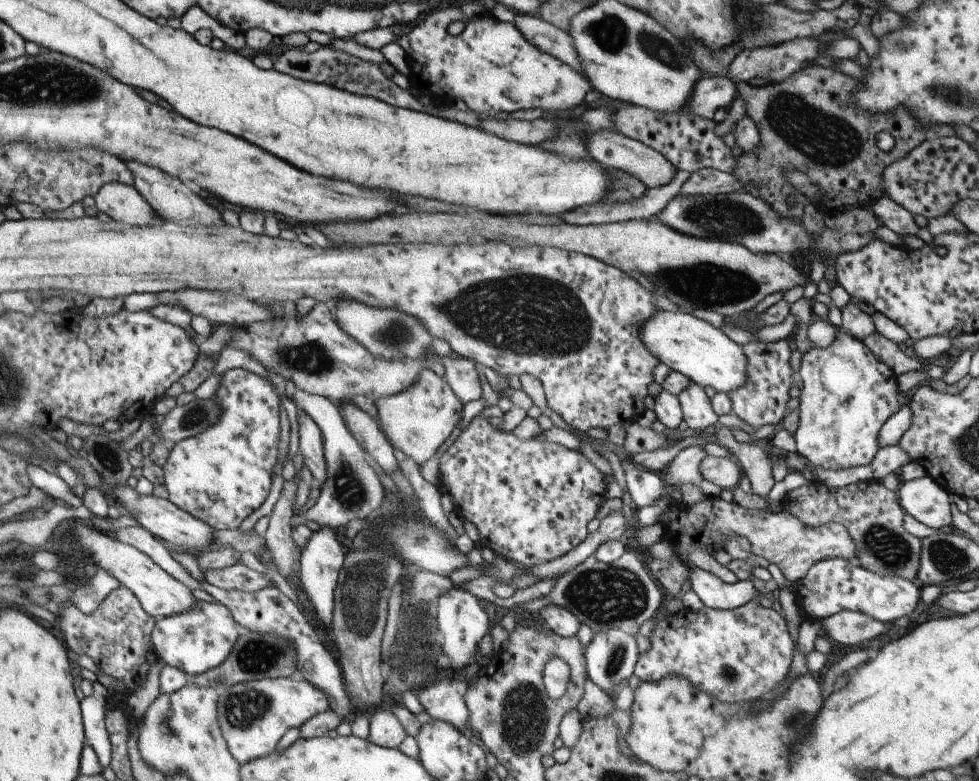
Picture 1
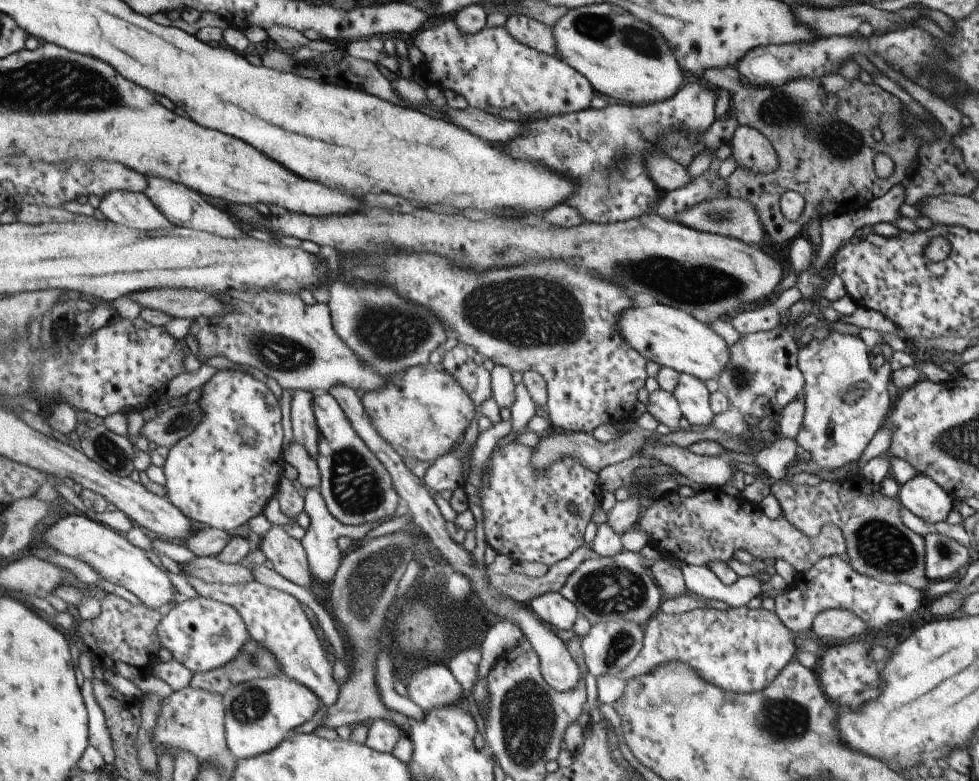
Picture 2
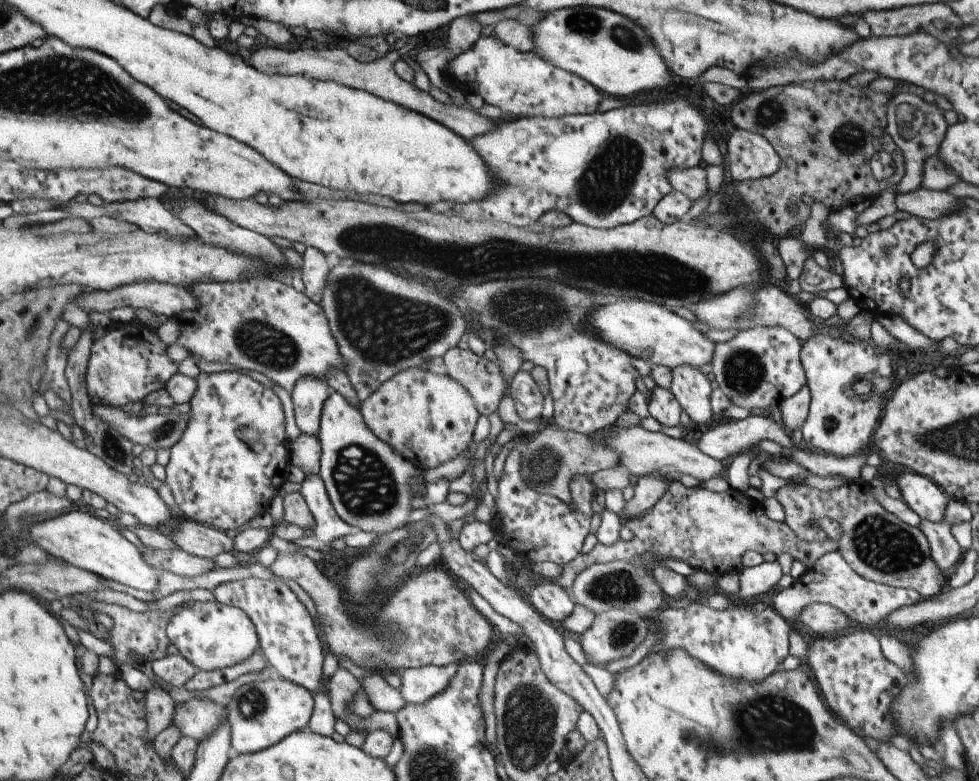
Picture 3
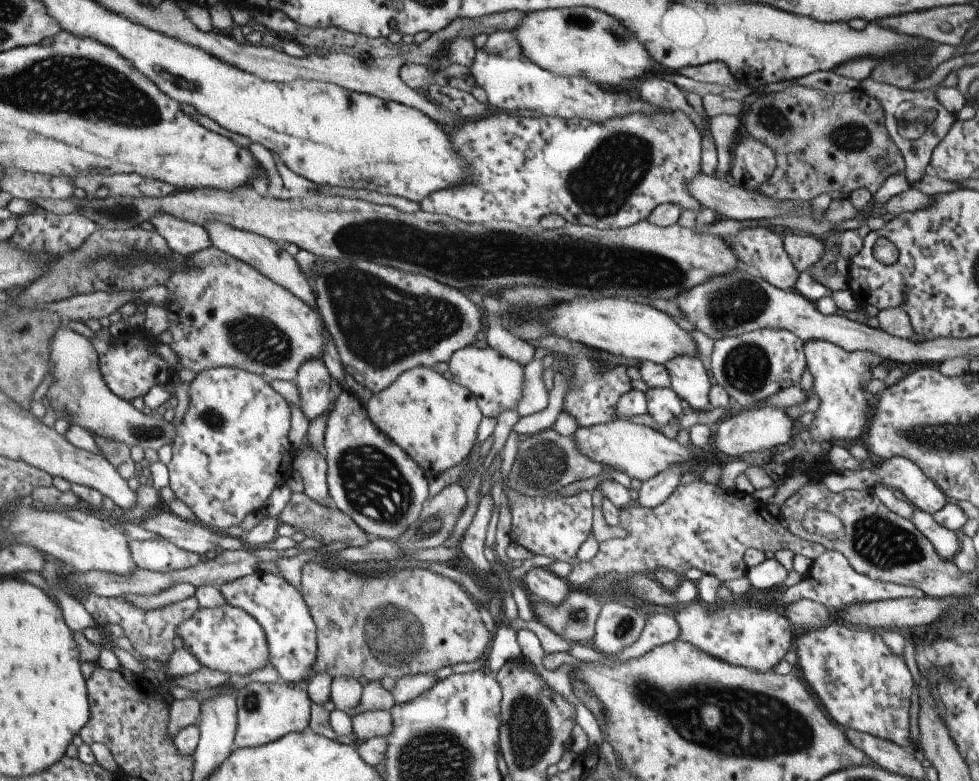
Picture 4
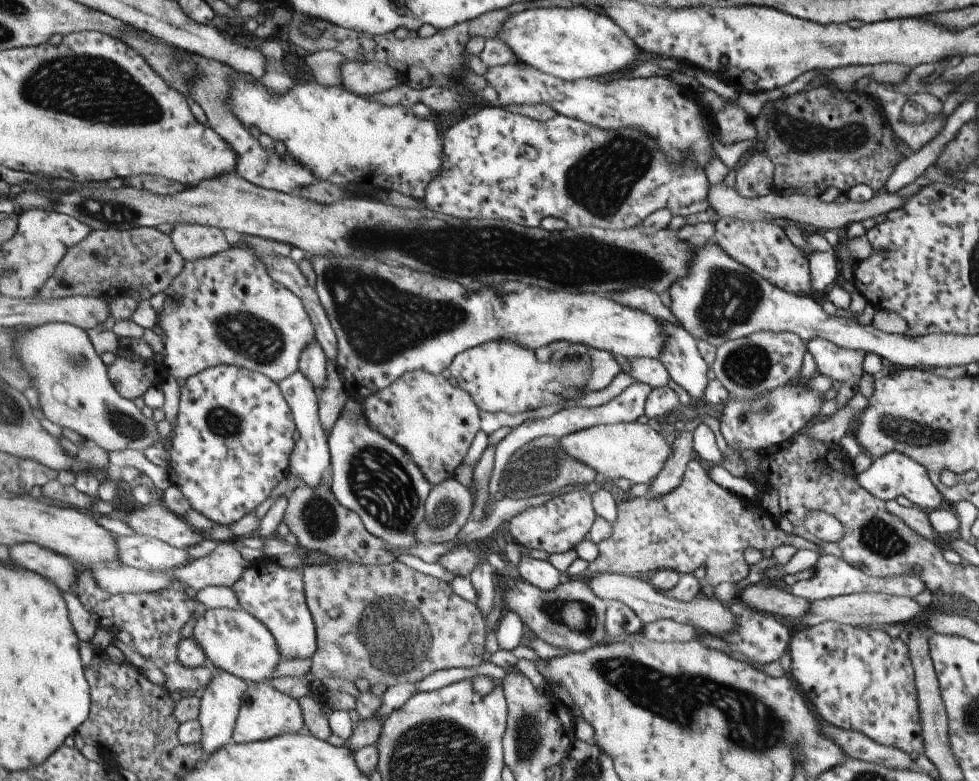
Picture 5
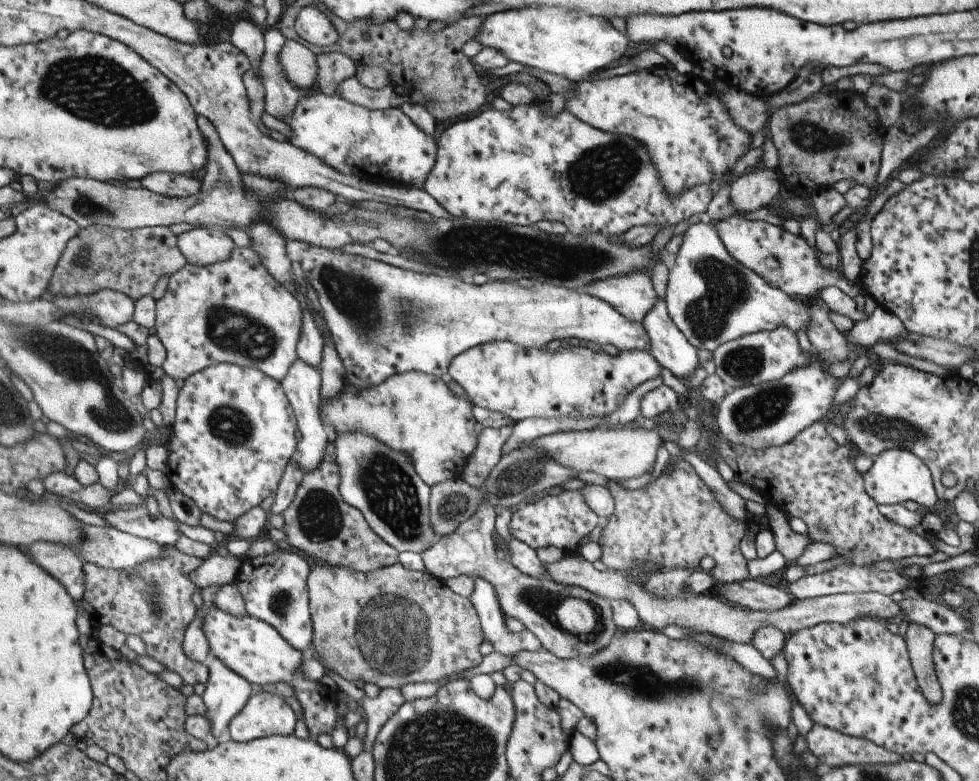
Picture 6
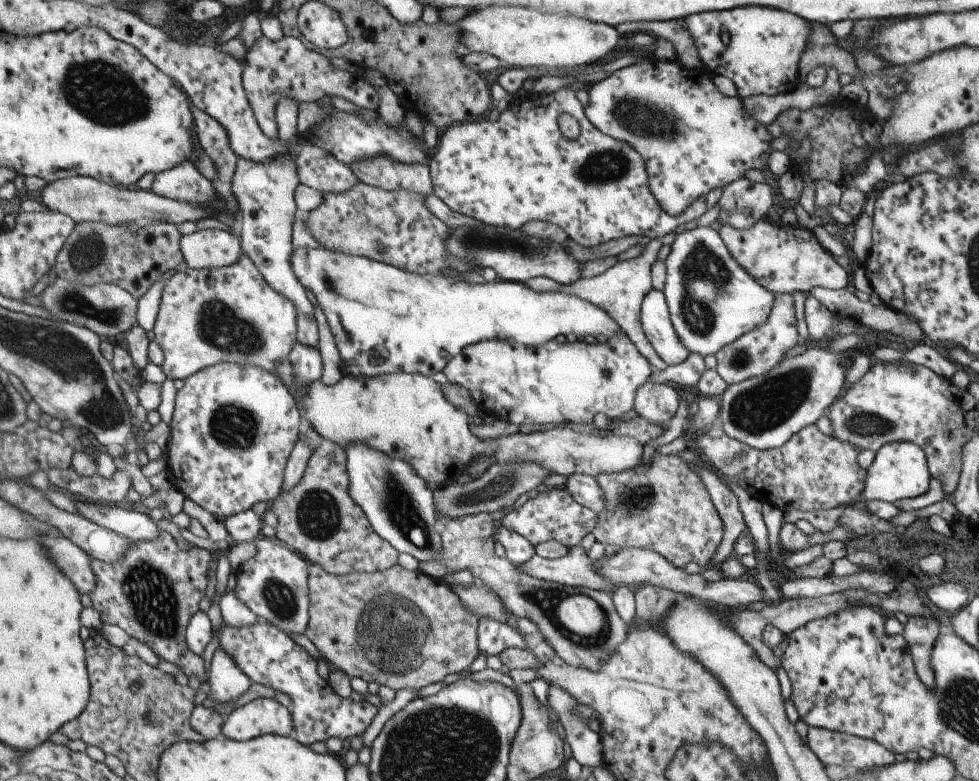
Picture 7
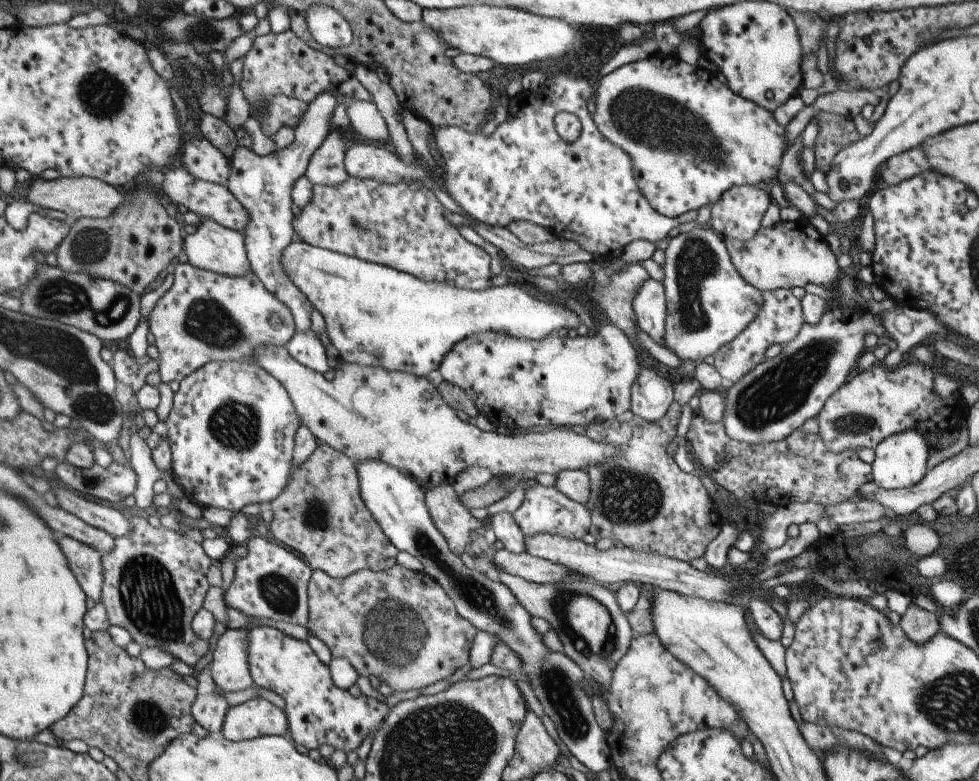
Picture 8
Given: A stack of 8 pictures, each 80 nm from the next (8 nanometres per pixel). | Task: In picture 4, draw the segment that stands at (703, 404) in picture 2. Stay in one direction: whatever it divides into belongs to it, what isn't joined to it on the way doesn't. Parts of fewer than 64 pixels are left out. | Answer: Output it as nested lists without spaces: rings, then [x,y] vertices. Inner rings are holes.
[[[695,355],[674,356],[662,364],[670,378],[670,387],[675,394],[689,404],[693,410],[709,410],[708,392],[710,384],[705,368]]]

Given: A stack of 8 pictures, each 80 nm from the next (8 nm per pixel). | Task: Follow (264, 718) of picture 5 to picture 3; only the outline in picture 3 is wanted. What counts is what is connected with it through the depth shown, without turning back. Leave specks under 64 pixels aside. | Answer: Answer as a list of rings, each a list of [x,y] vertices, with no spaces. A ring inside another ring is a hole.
[[[285,679],[251,681],[239,685],[226,705],[232,753],[252,753],[279,742],[289,733],[307,726],[313,708],[311,693]]]

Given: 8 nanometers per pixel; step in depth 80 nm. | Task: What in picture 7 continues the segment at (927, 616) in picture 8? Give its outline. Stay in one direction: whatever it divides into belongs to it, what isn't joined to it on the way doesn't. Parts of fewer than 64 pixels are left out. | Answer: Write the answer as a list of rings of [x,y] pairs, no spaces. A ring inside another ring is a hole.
[[[925,616],[907,618],[907,622],[903,624],[902,638],[913,661],[913,670],[919,682],[927,688],[935,686],[935,678],[929,661],[933,642],[941,632],[939,626],[931,618],[925,618]]]

